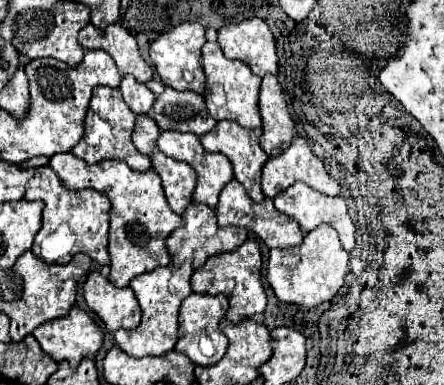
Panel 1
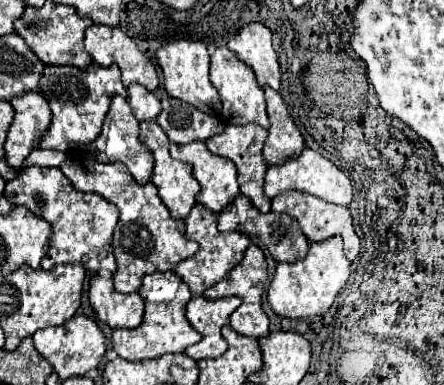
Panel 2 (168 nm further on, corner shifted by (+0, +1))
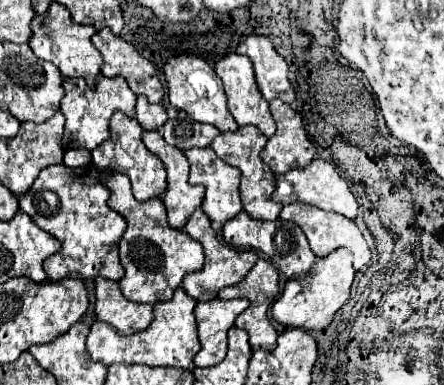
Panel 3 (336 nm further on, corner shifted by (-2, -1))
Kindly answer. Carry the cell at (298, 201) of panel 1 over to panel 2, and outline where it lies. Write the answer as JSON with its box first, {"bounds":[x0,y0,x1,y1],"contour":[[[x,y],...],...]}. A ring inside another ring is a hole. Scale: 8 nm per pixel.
{"bounds":[272,191,360,261],"contour":[[[288,191],[288,193],[272,199],[272,211],[274,213],[286,213],[286,215],[294,217],[298,221],[298,225],[302,227],[302,231],[304,231],[304,235],[306,235],[306,239],[310,243],[320,243],[320,241],[326,241],[326,239],[330,239],[334,235],[342,235],[346,257],[350,261],[354,261],[358,257],[360,239],[358,239],[358,235],[354,231],[348,207],[340,207],[340,205],[332,205],[328,201],[320,201],[318,197],[312,197],[308,193],[292,193],[292,191]]]}

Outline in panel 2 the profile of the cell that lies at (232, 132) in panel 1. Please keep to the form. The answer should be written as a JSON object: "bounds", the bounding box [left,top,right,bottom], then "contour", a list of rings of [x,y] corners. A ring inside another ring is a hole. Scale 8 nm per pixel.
{"bounds":[206,123,270,213],"contour":[[[248,123],[248,125],[228,125],[220,135],[210,137],[206,141],[206,147],[220,157],[226,157],[230,161],[234,161],[234,165],[238,167],[238,183],[240,183],[240,193],[246,195],[252,205],[260,211],[260,213],[268,213],[270,211],[270,199],[264,195],[262,185],[264,185],[264,175],[268,169],[268,163],[262,157],[262,145],[268,137],[268,131],[262,129],[256,123]]]}

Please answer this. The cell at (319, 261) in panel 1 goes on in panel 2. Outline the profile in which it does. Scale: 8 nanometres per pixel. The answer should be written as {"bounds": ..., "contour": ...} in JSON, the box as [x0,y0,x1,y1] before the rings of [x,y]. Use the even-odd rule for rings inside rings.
{"bounds":[268,237,350,319],"contour":[[[332,237],[322,243],[312,243],[308,257],[296,263],[280,263],[268,289],[268,303],[276,315],[288,319],[302,319],[326,313],[340,289],[350,277],[350,261],[342,251],[340,237]]]}

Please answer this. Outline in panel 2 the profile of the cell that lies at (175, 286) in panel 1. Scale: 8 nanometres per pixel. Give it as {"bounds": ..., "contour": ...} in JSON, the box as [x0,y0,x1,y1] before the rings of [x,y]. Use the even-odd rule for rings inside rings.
{"bounds":[112,281,200,361],"contour":[[[180,281],[178,293],[174,297],[174,309],[168,303],[154,303],[154,301],[146,301],[146,313],[144,313],[144,321],[140,327],[136,329],[128,329],[128,331],[120,331],[114,329],[114,337],[112,337],[112,349],[116,351],[118,357],[126,359],[126,361],[138,361],[138,359],[156,359],[162,357],[166,353],[184,353],[186,347],[194,345],[200,341],[200,333],[188,323],[186,319],[186,303],[190,301],[190,289],[184,281]]]}

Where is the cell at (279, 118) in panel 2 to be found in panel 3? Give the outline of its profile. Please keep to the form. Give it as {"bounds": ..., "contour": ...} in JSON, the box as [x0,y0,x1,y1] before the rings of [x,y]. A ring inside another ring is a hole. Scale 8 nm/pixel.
{"bounds":[262,99,316,173],"contour":[[[280,99],[270,101],[270,111],[278,129],[268,139],[262,151],[262,161],[268,163],[274,173],[306,167],[314,159],[316,149],[306,137],[300,115]]]}

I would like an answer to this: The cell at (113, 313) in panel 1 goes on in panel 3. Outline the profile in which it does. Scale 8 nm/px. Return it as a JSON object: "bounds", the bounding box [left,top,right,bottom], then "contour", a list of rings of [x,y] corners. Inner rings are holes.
{"bounds":[94,277,152,335],"contour":[[[96,277],[96,305],[94,313],[98,321],[106,321],[122,335],[132,335],[146,329],[152,323],[152,305],[128,301],[116,281]]]}

